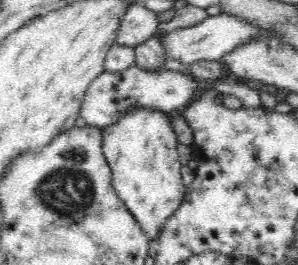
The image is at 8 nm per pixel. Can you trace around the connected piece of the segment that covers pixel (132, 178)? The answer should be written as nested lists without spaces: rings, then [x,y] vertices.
[[[136,108],[102,129],[102,146],[111,168],[113,188],[150,241],[156,240],[165,220],[182,204],[187,189],[180,175],[183,164],[171,120],[171,114]]]

